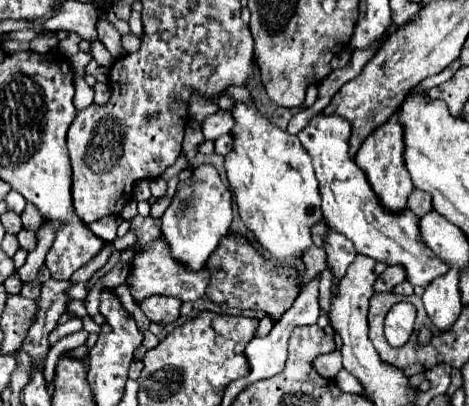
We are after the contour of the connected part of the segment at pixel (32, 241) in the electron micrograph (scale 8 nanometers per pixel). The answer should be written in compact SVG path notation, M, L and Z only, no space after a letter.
M23 229L17 237L19 237L19 245L21 245L25 251L33 251L33 249L37 247L37 237L35 237L33 231Z

